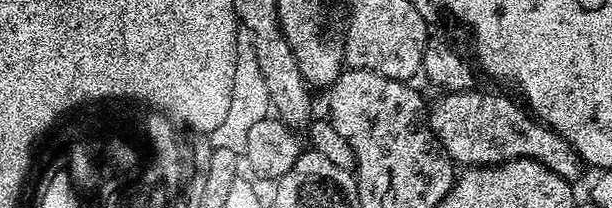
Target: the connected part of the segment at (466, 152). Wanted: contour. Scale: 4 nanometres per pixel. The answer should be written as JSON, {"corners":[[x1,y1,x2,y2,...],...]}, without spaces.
{"corners":[[478,90,447,91,439,94,439,99,432,103,428,111,428,122,434,136,442,142,442,148,449,153,455,164,465,165,467,168,492,167,496,163,507,163,509,159,535,159,537,163,552,169,552,173,567,181,574,181,584,170,577,149,563,135,556,134,553,129,535,118,525,106,517,107,506,95,493,95,490,91]]}

